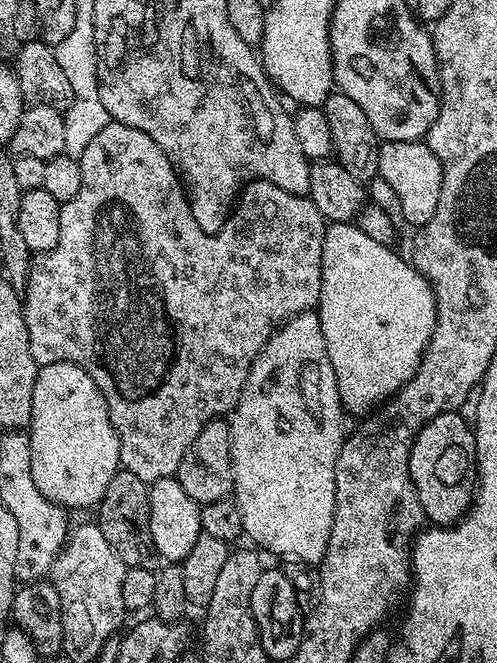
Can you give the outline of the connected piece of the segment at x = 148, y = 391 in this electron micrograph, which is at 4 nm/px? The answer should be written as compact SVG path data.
M110 122L91 140L90 146L86 146L79 162L82 187L78 194L74 194L74 198L70 198L70 202L60 205L58 246L54 246L54 250L49 252L39 253L33 259L28 267L28 283L22 289L30 354L34 354L34 362L38 366L70 362L86 370L90 378L94 378L98 390L102 390L102 398L106 398L110 422L120 439L121 469L134 474L134 478L142 478L150 486L155 480L175 476L178 462L182 462L182 454L186 454L190 442L198 438L202 426L210 420L227 417L236 407L250 366L273 332L289 316L297 316L299 312L307 312L319 305L322 242L326 221L318 206L314 206L314 202L307 196L290 194L282 190L282 186L274 186L274 182L269 180L249 180L242 189L238 207L228 217L228 223L215 234L204 232L202 226L194 222L192 207L188 205L183 183L170 158L166 158L162 146L158 146L158 142L150 138L150 134L134 126Z

